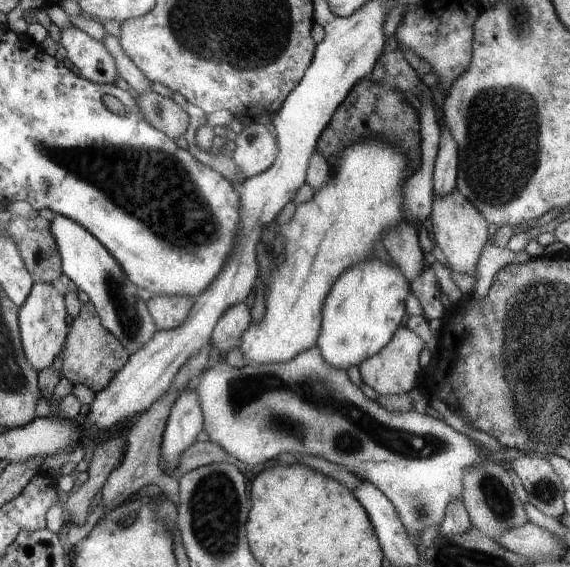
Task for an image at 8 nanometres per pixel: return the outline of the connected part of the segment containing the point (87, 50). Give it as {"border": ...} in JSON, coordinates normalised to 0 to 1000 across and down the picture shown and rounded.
{"border":[[[128,44],[107,55],[104,76],[142,125],[142,136],[168,148],[198,148],[207,132],[205,116],[182,76]]]}

